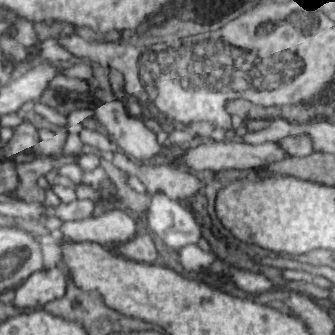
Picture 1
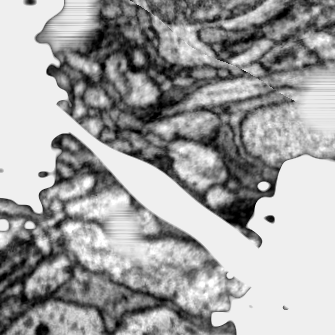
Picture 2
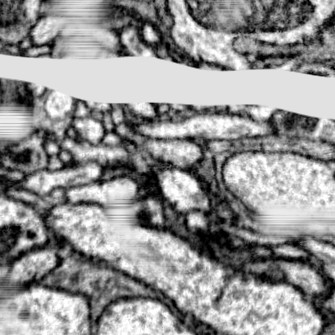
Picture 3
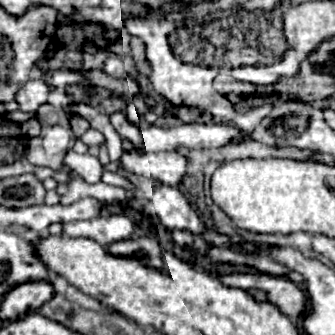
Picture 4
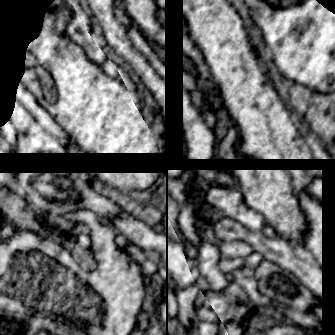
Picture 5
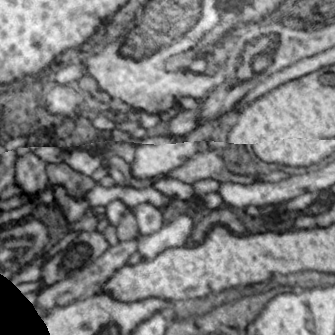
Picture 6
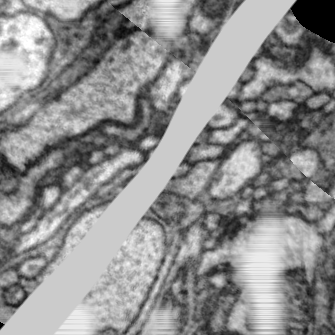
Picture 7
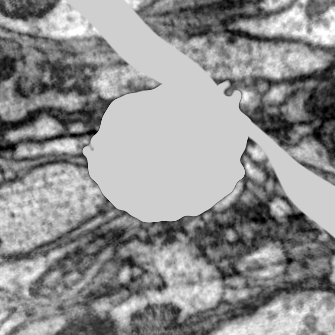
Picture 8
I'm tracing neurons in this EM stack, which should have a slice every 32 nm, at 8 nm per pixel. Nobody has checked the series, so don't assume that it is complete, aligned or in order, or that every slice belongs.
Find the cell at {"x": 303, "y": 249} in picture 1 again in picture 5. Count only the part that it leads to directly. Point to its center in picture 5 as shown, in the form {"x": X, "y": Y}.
{"x": 114, "y": 123}

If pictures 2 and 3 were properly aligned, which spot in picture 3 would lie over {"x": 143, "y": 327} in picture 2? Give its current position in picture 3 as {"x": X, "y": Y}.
{"x": 131, "y": 314}

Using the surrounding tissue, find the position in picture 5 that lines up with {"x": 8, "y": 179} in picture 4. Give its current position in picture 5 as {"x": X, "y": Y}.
{"x": 280, "y": 299}

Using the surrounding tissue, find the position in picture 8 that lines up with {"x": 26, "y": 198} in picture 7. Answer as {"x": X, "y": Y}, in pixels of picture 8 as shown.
{"x": 25, "y": 113}

